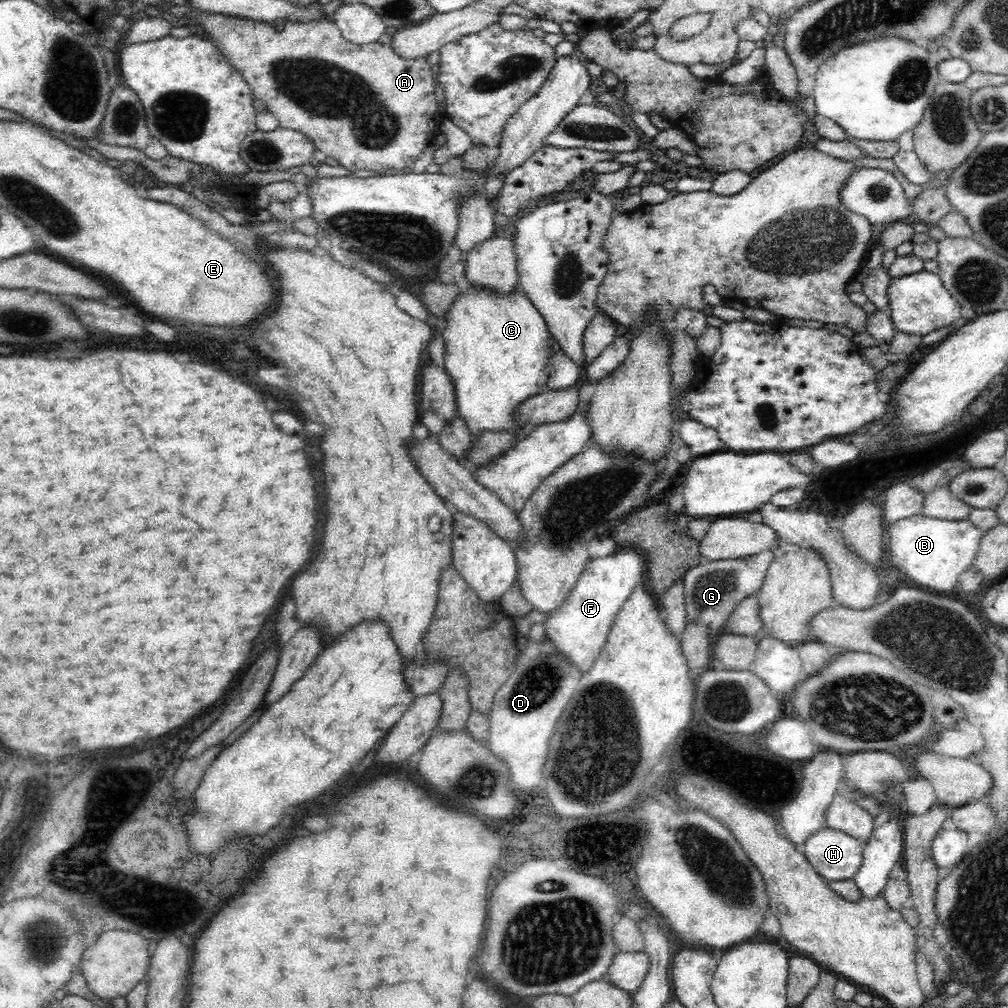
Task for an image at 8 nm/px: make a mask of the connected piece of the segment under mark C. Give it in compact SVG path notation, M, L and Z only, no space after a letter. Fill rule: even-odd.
M473 285L467 293L461 293L460 296L453 301L452 308L446 314L447 325L441 335L445 342L445 371L451 377L453 391L455 392L455 403L458 416L465 422L471 440L478 440L484 432L520 432L520 424L516 423L516 408L520 408L520 404L524 404L531 396L540 394L546 390L546 382L550 376L551 357L555 345L552 336L547 329L547 324L543 316L536 310L536 307L526 297L526 293L519 287L516 292L510 292L508 296L499 296L499 293L491 292L488 288L479 288L479 285Z

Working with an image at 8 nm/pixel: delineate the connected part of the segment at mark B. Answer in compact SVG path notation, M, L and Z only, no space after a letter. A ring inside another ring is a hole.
M922 514L903 518L886 526L888 540L886 556L896 568L902 568L918 586L932 590L956 588L960 574L974 562L980 547L982 531L974 528L967 518L957 521L940 520Z

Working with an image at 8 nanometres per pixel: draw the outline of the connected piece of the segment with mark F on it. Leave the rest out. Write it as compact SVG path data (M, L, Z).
M622 550L606 558L592 558L564 604L543 623L547 640L554 644L560 656L567 657L579 669L582 676L600 656L616 616L645 575L644 558L632 550Z

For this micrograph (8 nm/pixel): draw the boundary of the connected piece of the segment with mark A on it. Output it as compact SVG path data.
M175 5L173 7L170 7L166 10L163 11L168 11L172 12L172 14L175 14L176 16L180 17L182 14L200 14L201 19L195 19L195 20L200 20L202 26L208 32L210 32L211 36L214 36L214 38L217 38L219 41L217 44L218 50L220 53L230 61L231 65L234 65L234 67L237 69L237 72L240 72L241 76L245 79L245 82L250 86L250 89L253 91L253 94L256 98L260 98L264 103L265 103L265 109L268 109L274 113L274 116L278 119L278 122L280 123L280 127L282 128L289 128L289 130L295 131L295 132L300 132L303 133L304 136L308 137L310 141L312 141L312 145L315 146L315 148L318 148L318 150L322 150L322 152L325 152L327 157L332 157L336 158L336 160L339 160L339 162L344 166L349 171L355 171L355 170L374 170L374 172L380 172L383 170L386 170L386 168L400 168L400 169L405 169L405 168L411 168L413 164L420 158L420 154L426 150L429 146L433 146L436 142L441 140L440 136L440 125L443 122L444 116L438 112L438 104L437 104L437 97L436 97L436 85L435 81L432 76L431 68L428 64L428 61L426 58L423 57L417 57L416 60L403 60L402 57L398 56L394 49L391 48L391 45L380 45L378 42L374 42L372 44L364 44L364 45L356 45L352 44L350 41L346 40L342 35L341 35L341 30L334 24L334 21L331 20L330 17L328 18L322 18L322 19L312 19L309 21L292 21L289 20L285 26L281 27L280 29L276 29L272 27L271 23L266 23L266 22L260 22L260 21L254 21L254 20L248 20L248 21L242 21L242 19L228 19L228 17L224 17L224 15L216 15L216 14L211 14L210 12L194 12L193 10L188 10L185 5L184 6L179 6Z

